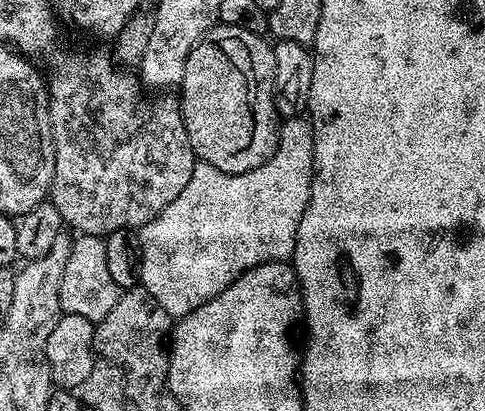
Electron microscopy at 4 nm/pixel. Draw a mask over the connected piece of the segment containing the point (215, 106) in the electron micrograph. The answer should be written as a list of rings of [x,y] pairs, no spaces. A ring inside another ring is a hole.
[[[217,23],[209,28],[208,32],[196,43],[194,50],[186,58],[186,70],[178,85],[178,99],[180,101],[180,113],[186,126],[186,134],[190,138],[190,146],[196,151],[197,161],[214,166],[226,174],[242,174],[254,170],[266,163],[276,152],[278,139],[278,113],[276,111],[276,63],[272,53],[272,44],[264,41],[265,37],[259,32],[242,30],[242,26],[230,26]]]

